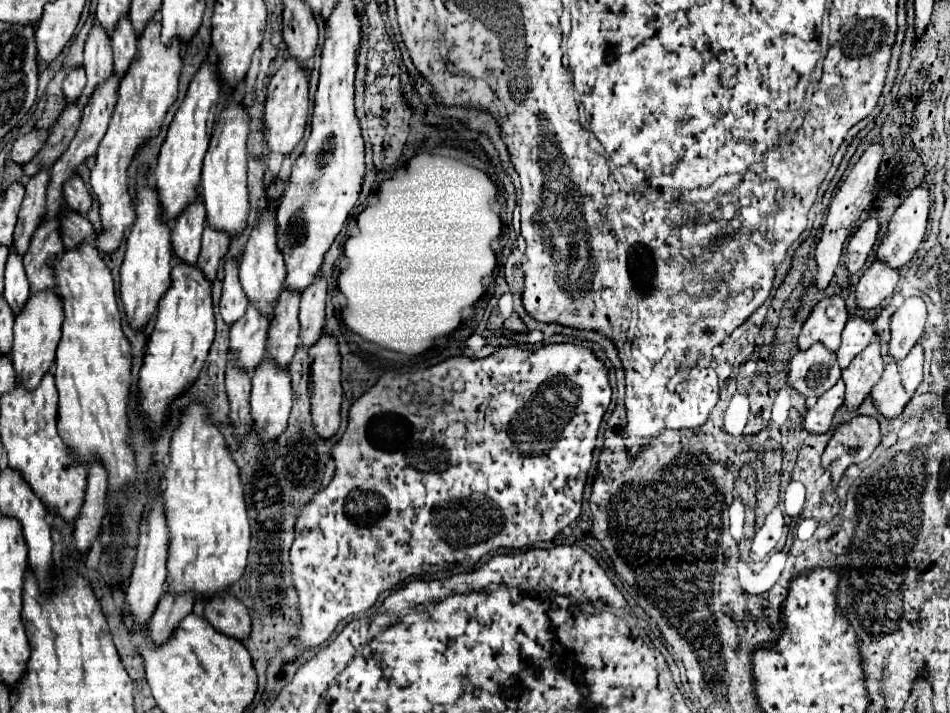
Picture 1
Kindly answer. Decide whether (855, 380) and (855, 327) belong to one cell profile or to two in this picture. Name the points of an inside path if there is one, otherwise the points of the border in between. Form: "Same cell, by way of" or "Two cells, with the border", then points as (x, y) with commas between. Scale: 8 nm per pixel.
Two cells, with the border (841, 369), (847, 368), (850, 362), (856, 356), (859, 356), (860, 352), (863, 352), (871, 344), (873, 337), (875, 337)

